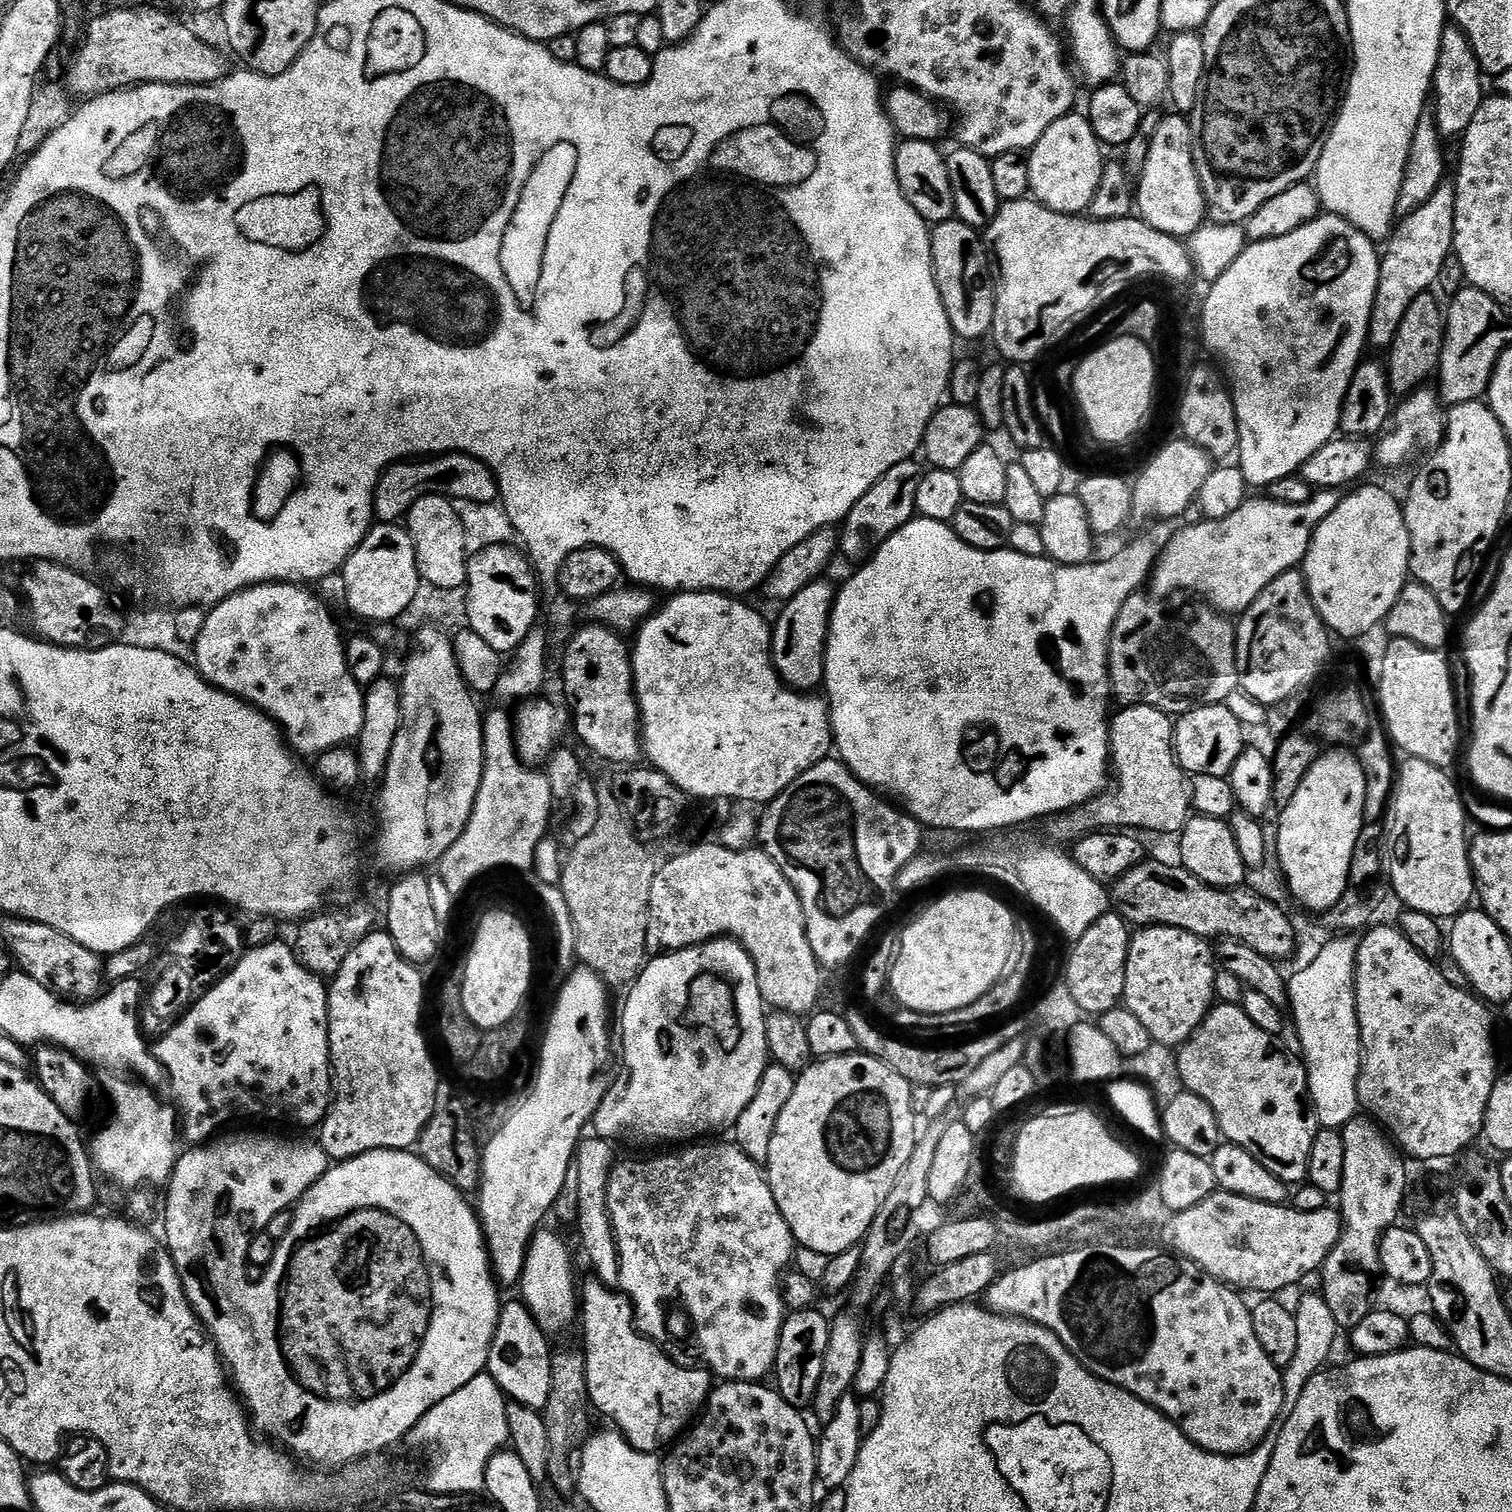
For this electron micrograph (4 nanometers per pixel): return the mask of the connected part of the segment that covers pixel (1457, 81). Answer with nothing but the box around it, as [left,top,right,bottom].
[1430,26,1486,137]

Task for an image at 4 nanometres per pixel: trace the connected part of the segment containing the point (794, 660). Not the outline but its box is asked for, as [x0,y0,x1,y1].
[772,578,837,694]

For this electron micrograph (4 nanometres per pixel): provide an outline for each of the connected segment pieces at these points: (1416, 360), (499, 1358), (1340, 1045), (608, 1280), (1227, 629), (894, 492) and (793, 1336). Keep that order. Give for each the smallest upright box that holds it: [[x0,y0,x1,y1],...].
[[1386,291,1446,393],[486,1298,554,1410],[1287,934,1361,1130],[574,1136,620,1289],[1108,594,1238,718],[838,459,922,562],[774,1308,831,1409]]

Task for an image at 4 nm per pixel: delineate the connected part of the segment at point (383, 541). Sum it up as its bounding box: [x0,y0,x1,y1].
[343,523,422,622]

